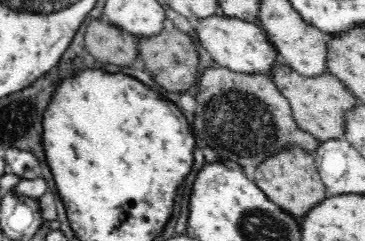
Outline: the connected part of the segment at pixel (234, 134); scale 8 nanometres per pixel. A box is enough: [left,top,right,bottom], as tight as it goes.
[193,66,318,173]

